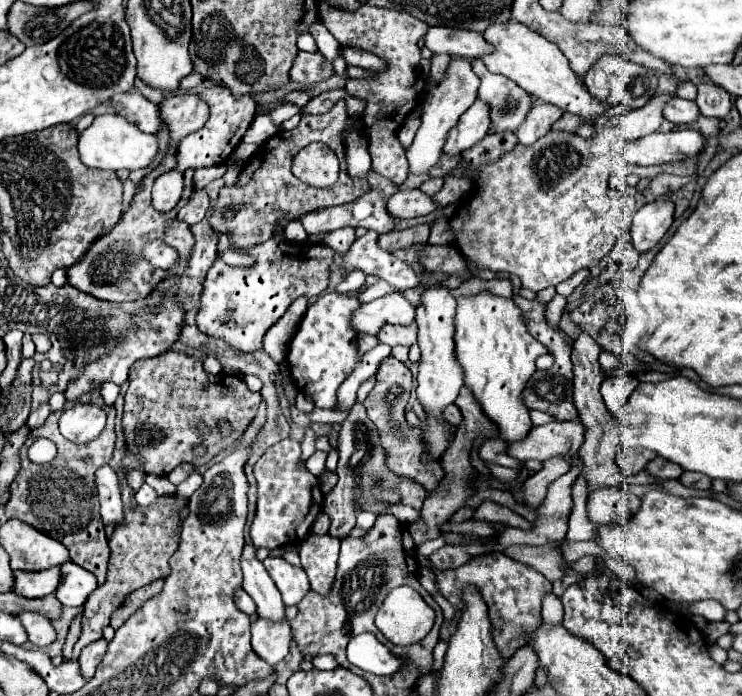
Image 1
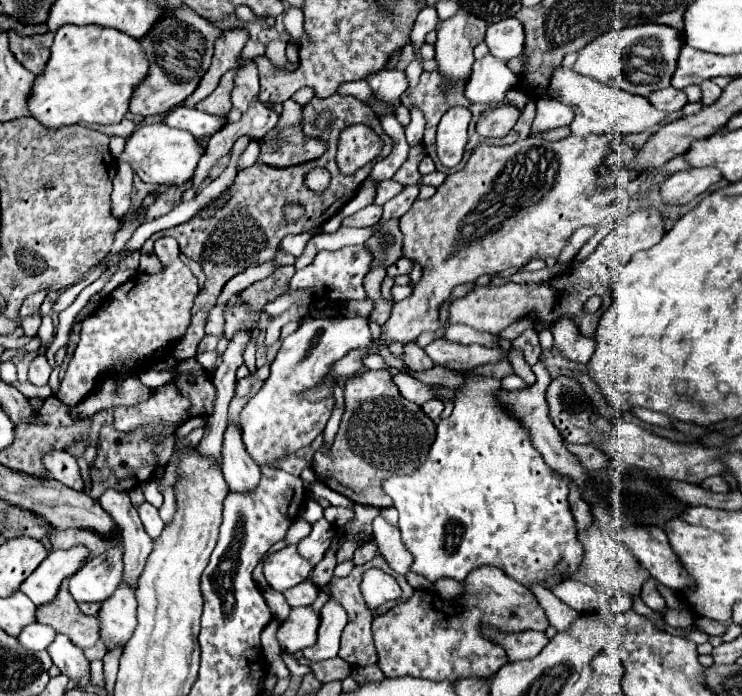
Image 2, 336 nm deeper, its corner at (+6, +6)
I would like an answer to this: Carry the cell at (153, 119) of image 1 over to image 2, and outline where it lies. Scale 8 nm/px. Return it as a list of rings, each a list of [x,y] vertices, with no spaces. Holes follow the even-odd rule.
[[[178,106],[172,112],[168,112],[166,124],[172,126],[172,128],[188,130],[196,138],[212,138],[212,134],[216,134],[226,124],[226,118],[204,114],[196,108]]]

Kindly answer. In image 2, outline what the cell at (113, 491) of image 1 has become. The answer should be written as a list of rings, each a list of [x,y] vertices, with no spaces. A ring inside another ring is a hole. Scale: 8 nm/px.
[[[48,452],[42,456],[42,464],[54,480],[66,484],[72,490],[84,490],[84,480],[80,476],[80,468],[76,464],[76,458],[70,456],[68,452]]]

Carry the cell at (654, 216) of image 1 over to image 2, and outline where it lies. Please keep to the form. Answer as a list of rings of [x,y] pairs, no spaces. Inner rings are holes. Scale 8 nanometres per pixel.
[[[688,168],[666,178],[660,194],[666,204],[688,204],[694,196],[706,192],[718,180],[722,180],[722,176],[716,168]]]

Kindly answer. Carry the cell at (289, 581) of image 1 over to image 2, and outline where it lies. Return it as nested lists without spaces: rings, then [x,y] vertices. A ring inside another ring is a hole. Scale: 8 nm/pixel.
[[[286,546],[280,552],[268,554],[262,566],[268,584],[278,592],[284,592],[304,582],[310,576],[312,568],[314,566],[308,564],[308,560],[300,558],[300,554],[296,552],[296,546]]]

